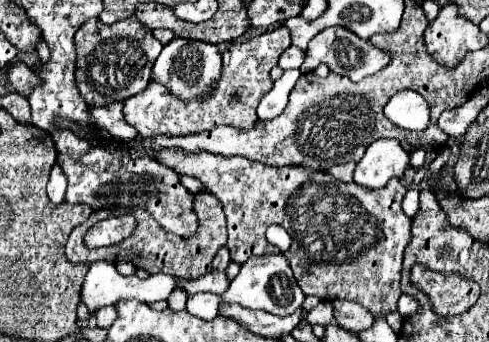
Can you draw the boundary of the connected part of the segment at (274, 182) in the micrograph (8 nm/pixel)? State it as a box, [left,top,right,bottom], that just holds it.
[155,149,411,319]

